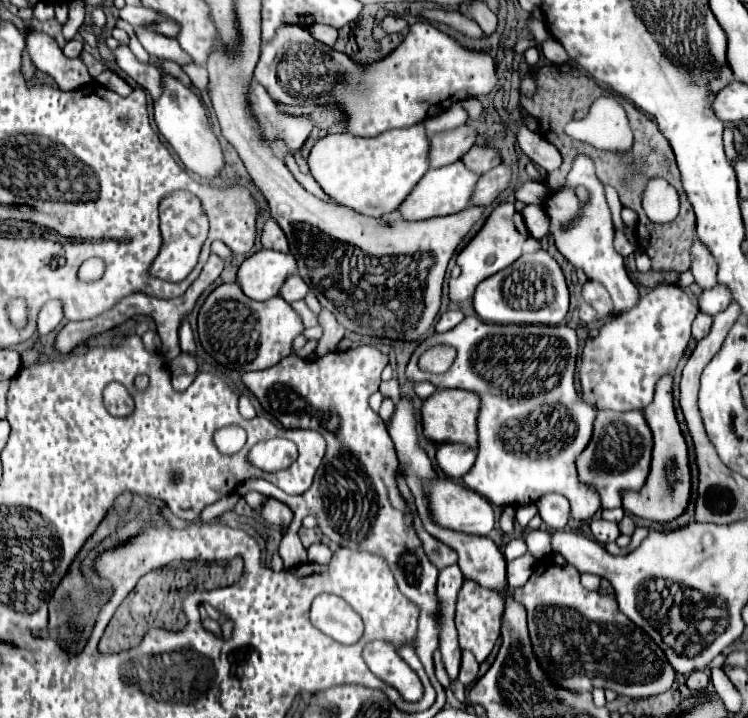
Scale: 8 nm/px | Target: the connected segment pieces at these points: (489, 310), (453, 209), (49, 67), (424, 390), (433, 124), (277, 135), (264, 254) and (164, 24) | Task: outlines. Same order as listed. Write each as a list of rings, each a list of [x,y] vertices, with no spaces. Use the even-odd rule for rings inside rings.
[[[546,252],[526,254],[476,286],[474,310],[488,324],[546,324],[558,326],[568,312],[568,288],[558,262]]]
[[[462,160],[442,166],[442,168],[432,168],[416,184],[416,190],[412,190],[412,194],[408,194],[408,202],[404,202],[404,206],[400,208],[402,218],[404,220],[424,220],[430,216],[448,216],[448,214],[462,212],[464,208],[470,206],[478,180],[480,180],[480,176],[476,172],[472,172],[470,168],[466,168]]]
[[[32,31],[26,39],[26,51],[31,59],[33,57],[34,65],[40,72],[50,74],[62,90],[76,90],[92,80],[84,62],[78,58],[76,60],[66,58],[52,36]],[[36,43],[38,44],[35,45]]]
[[[419,382],[414,385],[414,392],[416,396],[418,396],[418,398],[422,398],[422,400],[430,398],[436,390],[438,390],[438,388],[436,388],[434,384],[430,384],[430,382]]]
[[[456,102],[456,104],[452,104],[444,114],[440,114],[438,118],[426,120],[428,136],[432,136],[432,134],[436,134],[436,132],[450,130],[450,128],[456,128],[456,126],[466,124],[466,122],[468,122],[468,112],[462,108],[460,102]]]
[[[252,78],[248,96],[250,96],[248,98],[250,110],[252,110],[252,116],[256,118],[260,134],[264,134],[268,142],[284,140],[288,154],[294,156],[304,146],[304,142],[308,140],[314,128],[312,116],[292,116],[282,112],[276,106],[276,102],[268,96],[268,92],[254,78]]]
[[[264,248],[242,262],[238,270],[238,280],[240,288],[248,298],[268,300],[272,296],[278,296],[280,286],[294,272],[296,272],[296,260],[290,252],[284,254]]]
[[[160,20],[160,22],[156,22],[156,24],[148,26],[148,28],[152,28],[154,32],[158,32],[158,34],[162,34],[162,36],[168,36],[168,38],[174,38],[174,36],[178,34],[176,22],[168,22],[168,20]]]

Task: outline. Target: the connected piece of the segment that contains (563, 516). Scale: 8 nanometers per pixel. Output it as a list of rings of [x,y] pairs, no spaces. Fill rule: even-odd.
[[[546,494],[544,498],[540,498],[536,502],[540,518],[544,520],[546,526],[560,530],[568,524],[568,514],[570,514],[570,506],[568,506],[568,498],[560,496],[560,494]]]

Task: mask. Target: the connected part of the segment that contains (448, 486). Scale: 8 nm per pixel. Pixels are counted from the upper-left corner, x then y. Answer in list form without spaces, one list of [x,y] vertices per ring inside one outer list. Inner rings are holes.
[[[440,478],[436,482],[426,482],[426,490],[428,490],[432,514],[436,516],[436,522],[440,522],[440,526],[468,532],[468,534],[478,534],[478,536],[488,536],[490,530],[494,528],[496,514],[494,514],[492,504],[484,496],[472,492],[470,488],[464,488],[452,480]]]

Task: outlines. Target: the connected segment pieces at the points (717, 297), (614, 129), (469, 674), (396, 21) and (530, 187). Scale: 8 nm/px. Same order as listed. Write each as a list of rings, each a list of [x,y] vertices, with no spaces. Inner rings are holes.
[[[718,284],[718,286],[714,286],[712,290],[704,290],[704,292],[700,294],[698,306],[700,306],[700,310],[704,310],[706,314],[714,316],[714,314],[718,314],[720,310],[724,310],[730,302],[732,302],[732,292],[730,292],[730,288],[724,286],[724,284]]]
[[[598,98],[592,104],[592,116],[570,120],[564,134],[572,140],[588,142],[600,150],[624,150],[633,146],[633,133],[624,108],[614,98]]]
[[[462,652],[462,666],[460,666],[460,676],[458,680],[476,680],[478,676],[478,662],[472,658],[472,654]]]
[[[386,16],[386,18],[382,20],[382,28],[384,28],[388,34],[402,32],[406,26],[408,26],[408,22],[402,20],[402,18],[398,18],[398,16]]]
[[[526,182],[516,190],[516,198],[524,204],[542,204],[548,198],[550,190],[540,182]]]

